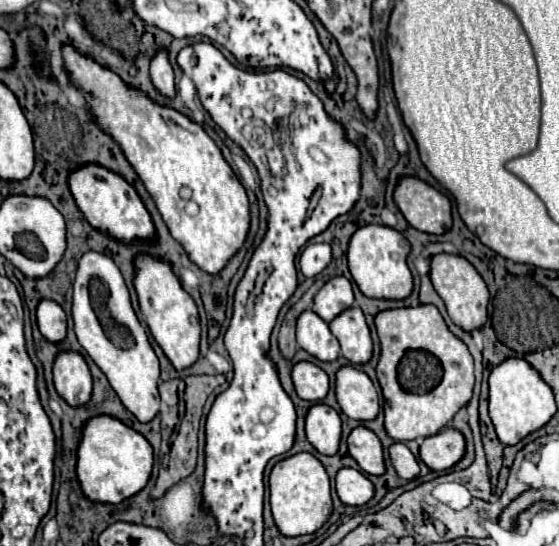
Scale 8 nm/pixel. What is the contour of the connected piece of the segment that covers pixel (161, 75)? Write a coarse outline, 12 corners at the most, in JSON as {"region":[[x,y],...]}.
{"region":[[161,47],[151,59],[151,81],[165,95],[175,95],[169,53]]}

